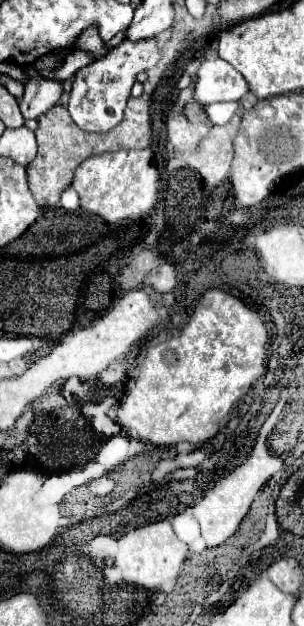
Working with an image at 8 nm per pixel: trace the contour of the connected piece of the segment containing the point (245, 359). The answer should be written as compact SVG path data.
M218 288L204 292L194 308L194 314L178 332L178 336L148 348L146 358L138 368L134 386L128 390L118 410L118 420L124 428L128 428L132 438L146 440L154 446L176 446L178 442L202 444L210 440L212 436L216 436L218 424L228 414L232 404L250 390L254 380L268 372L266 344L268 330L262 316L254 308Z

